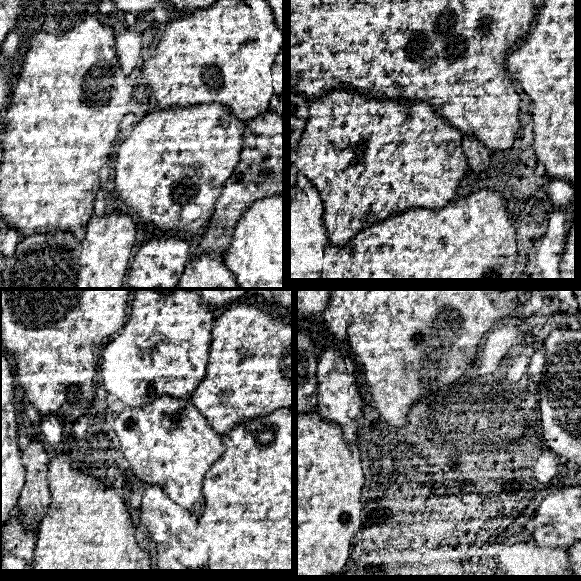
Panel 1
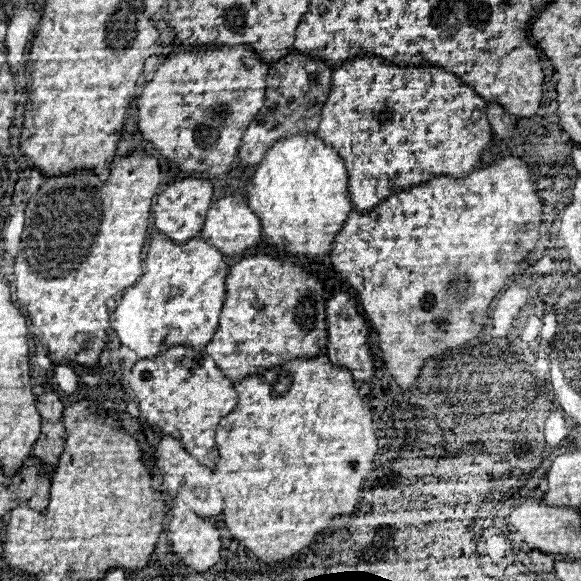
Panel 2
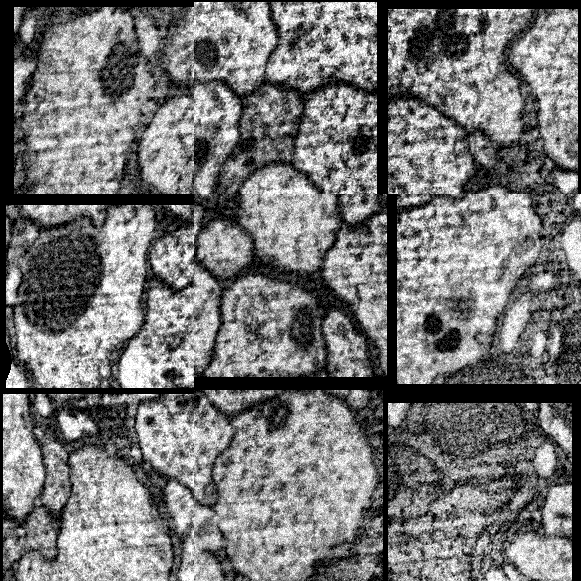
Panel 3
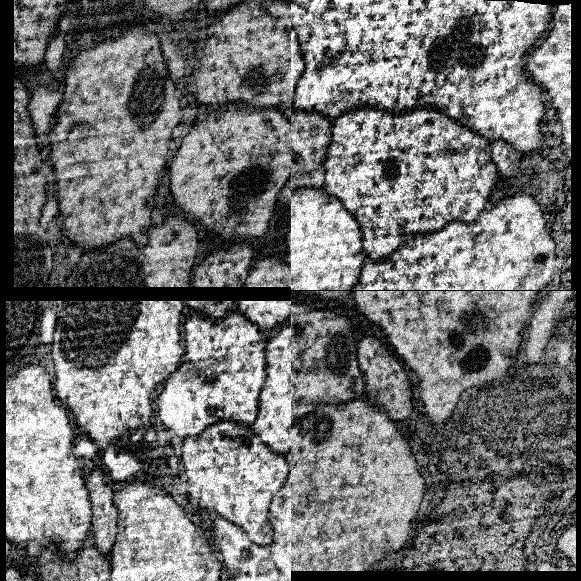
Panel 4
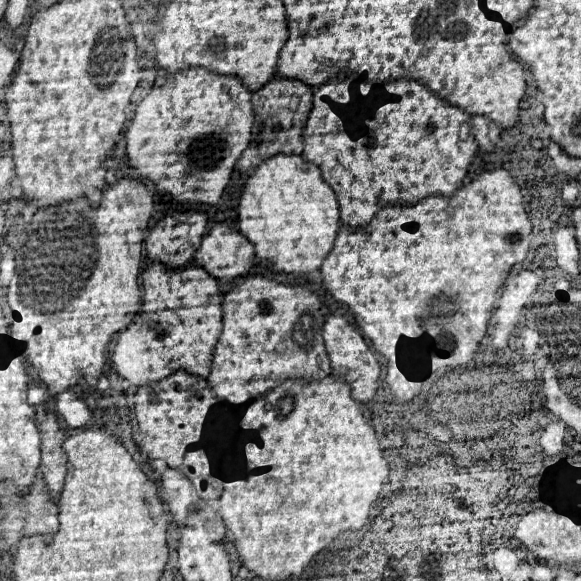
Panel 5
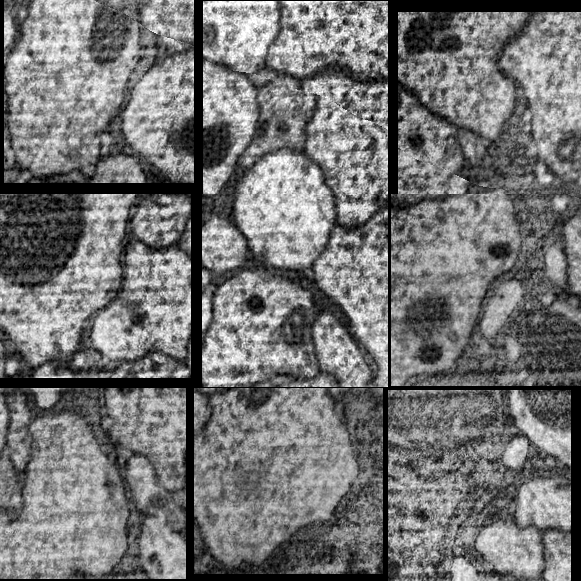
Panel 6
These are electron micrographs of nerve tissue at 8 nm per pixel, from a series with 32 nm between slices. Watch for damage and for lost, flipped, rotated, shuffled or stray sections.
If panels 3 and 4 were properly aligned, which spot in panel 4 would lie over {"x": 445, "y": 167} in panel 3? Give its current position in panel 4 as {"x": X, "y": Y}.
{"x": 469, "y": 181}

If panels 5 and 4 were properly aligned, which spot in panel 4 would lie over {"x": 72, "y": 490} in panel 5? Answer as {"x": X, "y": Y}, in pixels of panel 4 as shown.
{"x": 123, "y": 540}

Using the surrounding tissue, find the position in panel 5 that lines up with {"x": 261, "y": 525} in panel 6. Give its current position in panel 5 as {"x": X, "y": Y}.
{"x": 296, "y": 532}

